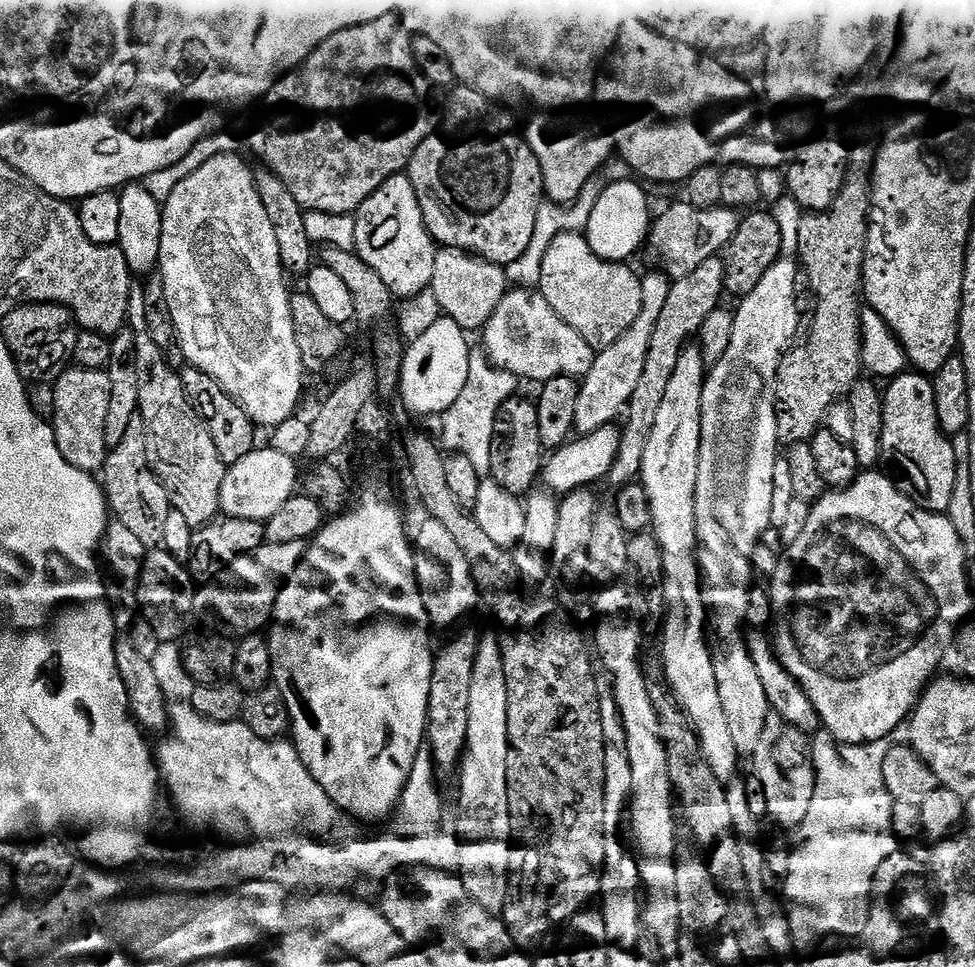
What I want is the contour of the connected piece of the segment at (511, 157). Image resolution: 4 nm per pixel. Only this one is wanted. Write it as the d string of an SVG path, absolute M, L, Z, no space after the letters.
M467 86L453 87L447 96L448 105L442 108L442 119L439 121L436 131L425 138L422 146L418 146L418 150L414 150L406 174L414 186L414 194L418 194L418 206L422 206L422 218L426 222L426 230L440 248L456 248L459 252L470 252L474 256L481 256L483 260L506 266L525 252L530 237L534 235L534 218L538 218L540 205L546 200L542 166L538 166L538 158L534 154L534 150L528 145L527 139L518 131L518 124L516 128L516 120L507 112L507 110L509 111L507 107L489 100L478 90Z

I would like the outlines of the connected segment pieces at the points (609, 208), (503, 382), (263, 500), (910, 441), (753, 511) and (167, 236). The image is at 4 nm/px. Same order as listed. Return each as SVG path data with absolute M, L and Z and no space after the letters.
M632 178L617 179L612 184L609 183L602 198L594 202L594 214L590 214L586 235L594 254L598 254L603 260L628 262L640 247L645 247L654 212L648 209L647 194L635 182L637 183Z
M473 350L470 354L470 374L466 378L466 386L462 386L462 394L458 394L458 402L454 402L454 406L450 406L450 410L439 417L439 443L449 453L468 459L482 478L490 473L490 442L494 442L494 418L502 402L517 395L516 384L518 377L501 368L495 368L487 352Z
M260 446L246 457L232 464L224 474L220 508L223 515L249 518L251 521L267 522L275 511L283 507L295 495L300 482L298 462L269 446Z
M906 370L900 376L893 376L883 389L884 409L882 410L882 454L881 461L900 471L899 479L909 484L911 495L920 507L947 513L950 497L954 495L954 478L958 461L950 437L940 428L938 410L934 407L934 386L925 373Z
M781 258L766 270L762 282L750 290L750 294L739 301L740 309L737 307L734 312L734 334L730 334L730 346L726 346L726 354L716 364L711 365L710 371L704 377L704 389L702 390L702 442L698 450L698 486L694 486L694 522L696 523L696 561L700 564L700 582L704 593L704 607L710 613L711 623L716 624L720 632L736 632L748 619L748 607L750 598L754 591L752 576L754 577L754 557L756 549L761 547L764 531L772 528L771 506L773 505L774 493L774 466L778 459L776 448L780 444L778 434L778 422L776 421L776 375L780 369L780 362L784 359L785 352L788 351L793 340L796 339L796 332L800 329L802 315L800 308L796 305L796 272L798 276L798 264L795 259L787 260Z
M222 154L218 158L210 158L206 166L194 170L190 178L182 178L178 186L174 186L174 194L163 201L162 207L162 238L160 239L160 263L158 265L158 275L166 286L166 303L170 305L170 315L174 317L174 330L176 331L176 341L180 344L180 349L185 361L191 367L202 370L202 374L210 374L242 410L261 429L273 430L280 423L295 417L300 404L300 395L304 392L304 376L306 369L302 362L302 354L298 354L298 338L294 338L294 318L290 314L290 287L286 279L286 273L280 255L278 254L278 242L274 239L274 226L270 218L266 215L266 206L262 206L262 198L258 198L256 189L256 178L253 169L248 169L248 164L243 160L243 155Z

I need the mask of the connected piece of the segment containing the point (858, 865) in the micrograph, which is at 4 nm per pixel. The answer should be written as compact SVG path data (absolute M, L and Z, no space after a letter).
M821 730L811 737L810 743L816 767L814 798L810 801L806 818L795 829L796 845L790 848L790 874L782 889L792 943L797 949L808 948L823 936L860 936L863 932L867 933L878 866L898 851L898 841L892 832L894 801L886 790L886 782L882 782L882 761L886 758L889 741L841 744L829 732Z

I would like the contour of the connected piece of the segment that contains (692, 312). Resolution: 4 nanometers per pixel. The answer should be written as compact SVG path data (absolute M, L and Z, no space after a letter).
M712 256L702 266L697 266L686 278L671 281L672 289L666 297L666 307L658 318L658 326L654 326L654 335L650 338L650 350L646 350L646 367L642 369L642 378L634 389L626 409L626 419L622 424L618 458L614 466L610 466L606 477L607 483L612 483L616 490L621 490L633 483L642 470L642 454L646 454L646 442L650 442L650 430L654 430L654 421L658 418L658 410L670 378L674 370L678 370L678 358L682 350L689 347L688 340L699 333L702 322L714 309L721 307L720 296L724 290L724 262L720 256Z

